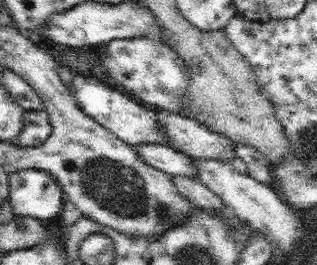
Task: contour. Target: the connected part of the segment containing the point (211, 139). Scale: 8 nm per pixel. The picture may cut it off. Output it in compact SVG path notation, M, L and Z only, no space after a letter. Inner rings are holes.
M160 109L157 112L160 129L169 138L169 145L175 151L196 159L204 157L229 163L237 156L233 150L236 143L227 136L214 133L187 116L171 114L167 110Z

